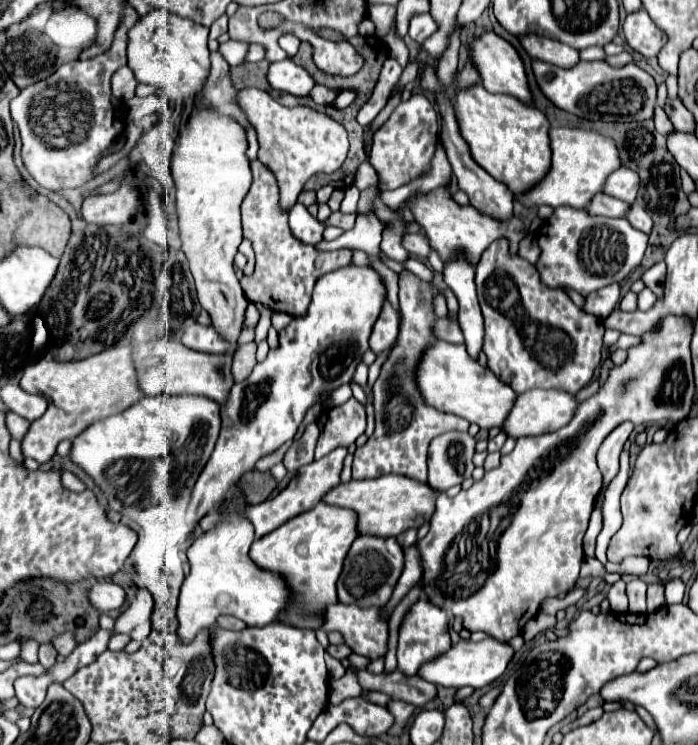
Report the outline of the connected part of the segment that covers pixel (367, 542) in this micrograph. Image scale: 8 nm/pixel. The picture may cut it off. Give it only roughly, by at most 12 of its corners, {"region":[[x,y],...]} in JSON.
{"region":[[360,535],[338,579],[340,603],[384,607],[402,569],[394,537]]}

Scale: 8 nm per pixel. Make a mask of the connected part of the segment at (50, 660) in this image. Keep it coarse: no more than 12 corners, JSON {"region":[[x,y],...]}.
{"region":[[50,643],[40,645],[38,661],[42,667],[56,663],[56,649]]}

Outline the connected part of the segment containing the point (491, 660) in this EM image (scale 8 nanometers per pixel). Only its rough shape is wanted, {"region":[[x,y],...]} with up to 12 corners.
{"region":[[462,639],[418,669],[442,687],[474,689],[504,673],[514,649]]}

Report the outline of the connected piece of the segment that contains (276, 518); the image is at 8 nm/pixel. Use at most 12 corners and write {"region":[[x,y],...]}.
{"region":[[346,447],[298,469],[244,515],[256,537],[318,505],[340,483]]}

